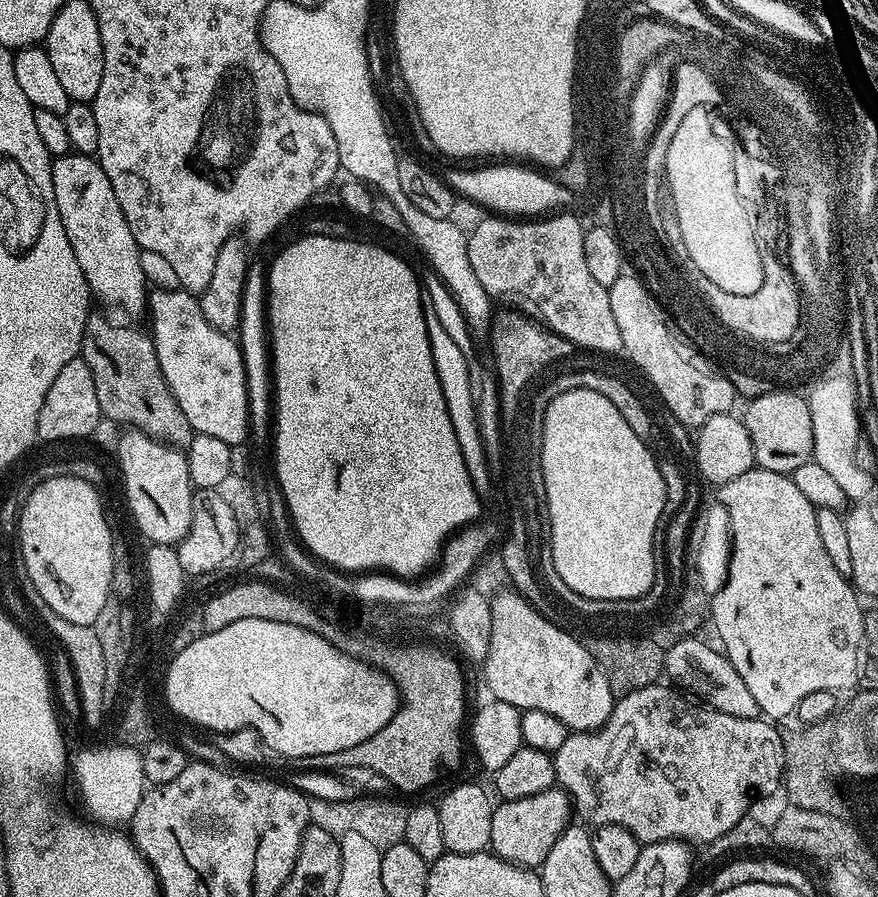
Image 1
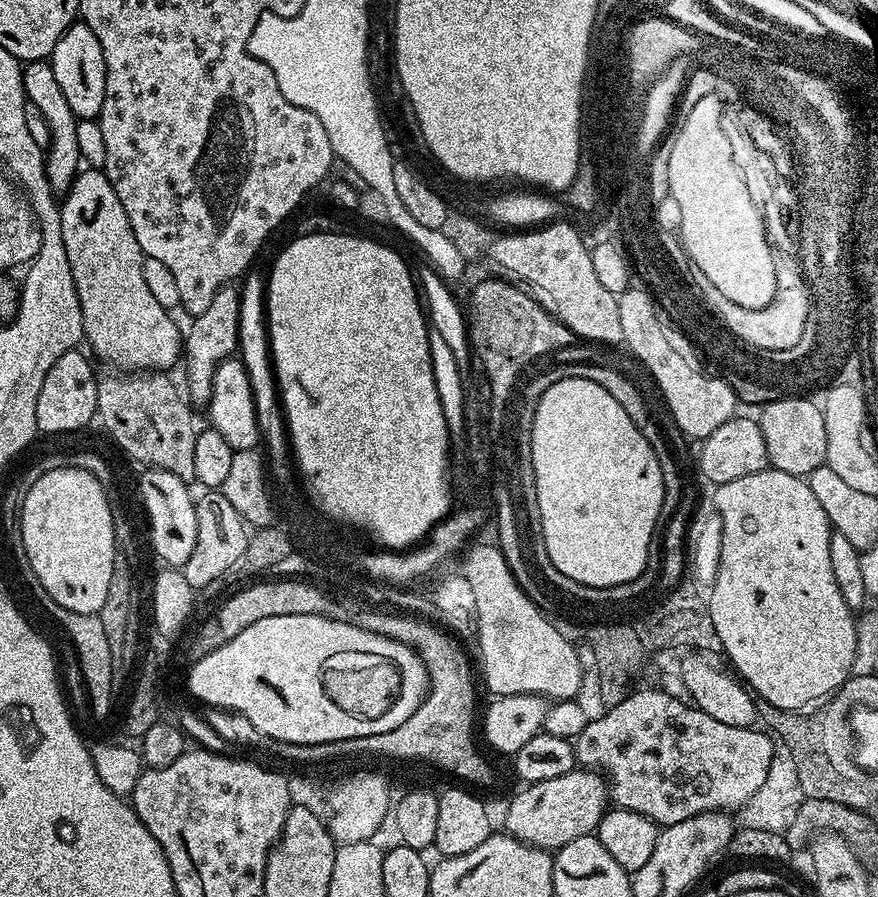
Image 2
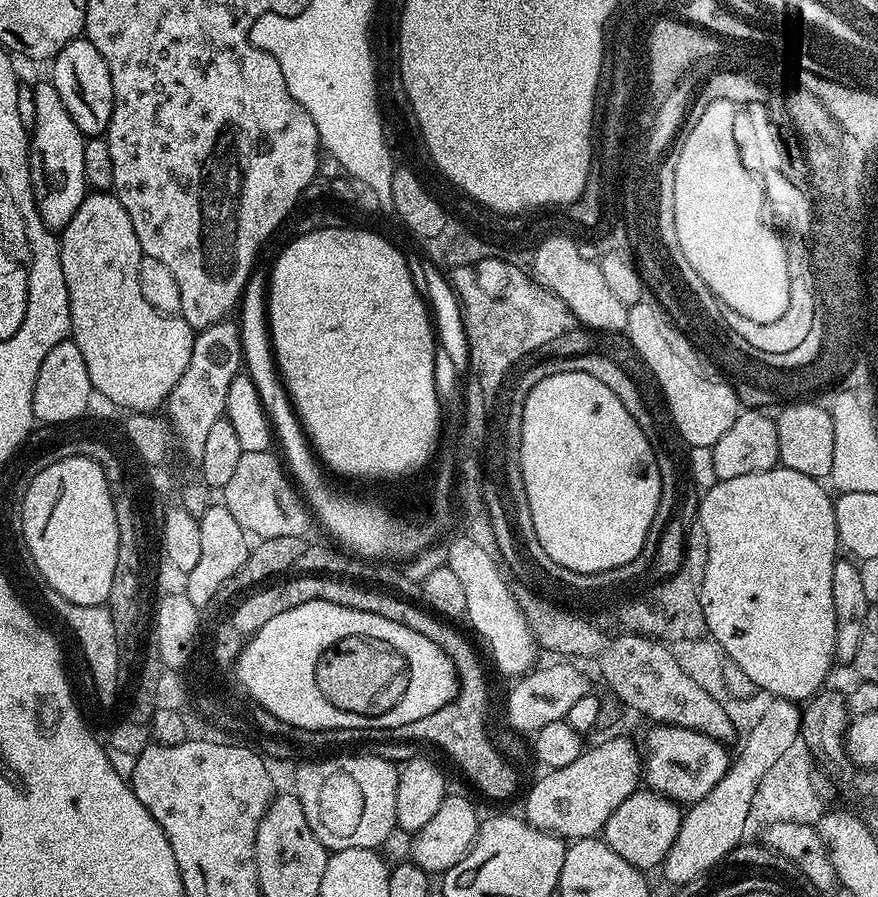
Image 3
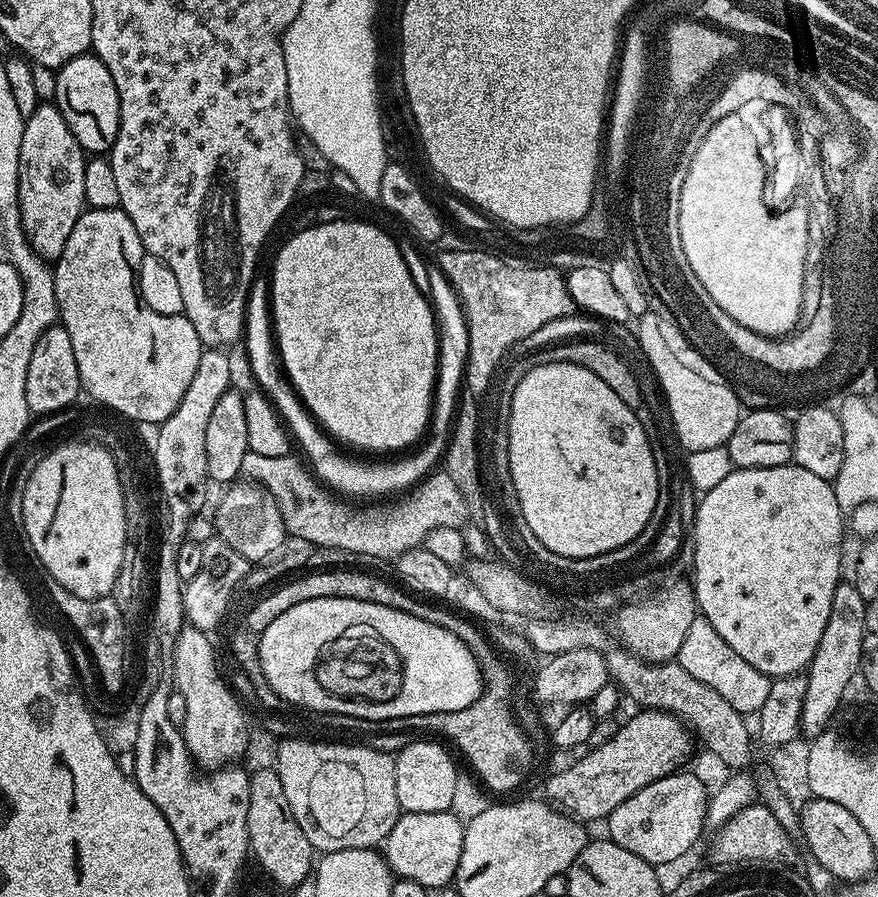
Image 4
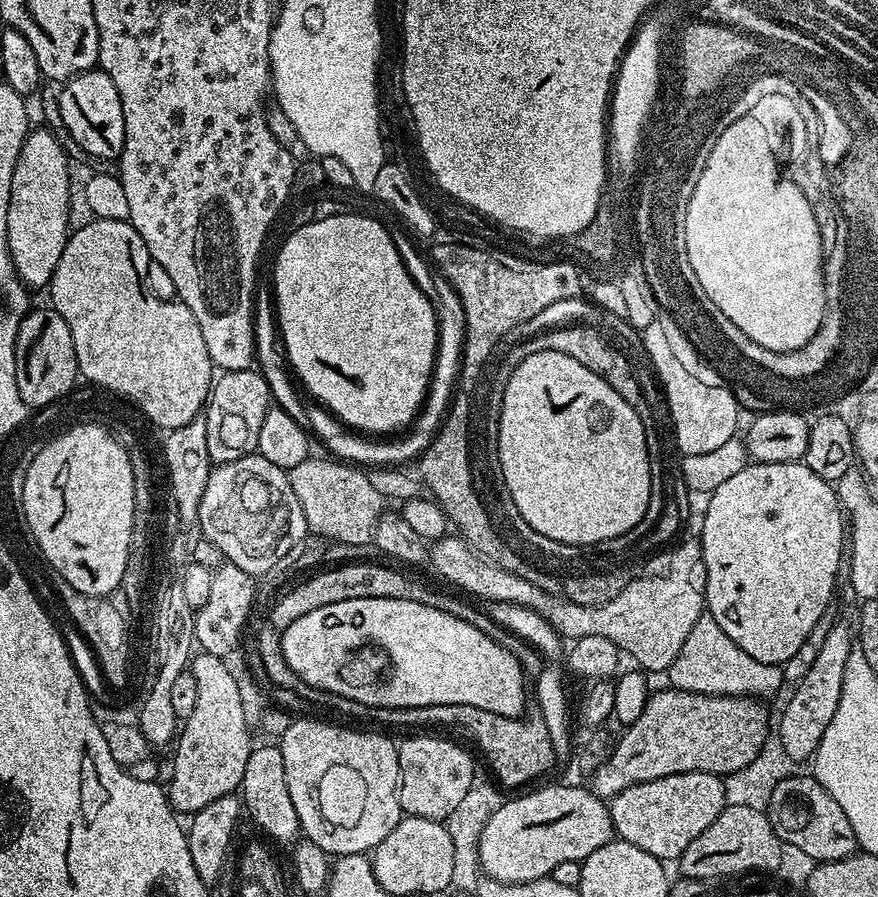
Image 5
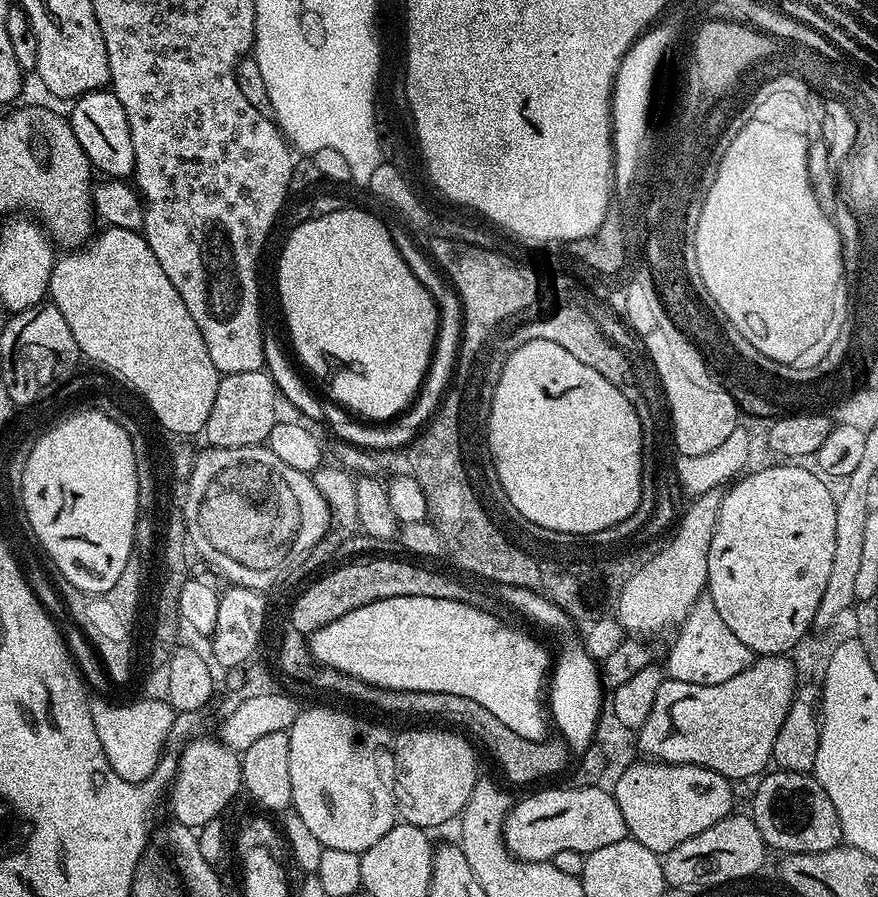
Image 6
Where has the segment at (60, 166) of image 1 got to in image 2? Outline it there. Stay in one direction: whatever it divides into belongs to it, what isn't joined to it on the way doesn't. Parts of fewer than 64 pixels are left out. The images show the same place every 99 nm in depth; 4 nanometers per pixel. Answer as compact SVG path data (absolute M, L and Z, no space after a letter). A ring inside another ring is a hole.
M92 166L81 171L73 180L59 205L62 242L66 246L66 258L70 262L70 274L74 274L74 286L78 290L78 302L82 306L84 340L92 347L91 355L97 361L105 360L116 370L129 373L171 370L182 356L182 328L172 321L164 304L152 293L148 280L144 277L146 257L134 238L130 218L118 202L118 194L99 167Z

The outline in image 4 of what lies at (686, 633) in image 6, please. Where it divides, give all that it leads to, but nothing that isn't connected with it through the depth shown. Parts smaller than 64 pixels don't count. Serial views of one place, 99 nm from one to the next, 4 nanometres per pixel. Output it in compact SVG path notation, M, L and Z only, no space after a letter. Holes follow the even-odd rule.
M697 616L690 624L690 630L687 631L686 639L679 647L676 660L696 680L704 682L721 694L727 702L732 704L732 708L743 716L755 715L764 706L772 684L771 677L762 674L761 671L754 669L754 666L750 666L744 658L739 657L723 641L722 636L718 634L714 626L710 625L708 619Z

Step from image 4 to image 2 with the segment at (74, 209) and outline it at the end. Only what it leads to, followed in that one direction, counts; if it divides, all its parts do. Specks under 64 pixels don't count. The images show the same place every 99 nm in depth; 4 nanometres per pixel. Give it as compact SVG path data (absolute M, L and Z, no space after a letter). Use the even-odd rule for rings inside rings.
M33 60L25 63L22 71L25 97L34 106L38 106L38 110L42 110L42 118L46 118L46 126L50 126L50 142L44 158L48 184L52 187L53 193L67 193L82 168L76 133L78 118L74 110L70 110L70 102L66 102L66 94L62 94L62 86L58 86L58 81L54 79L54 70L48 60Z

